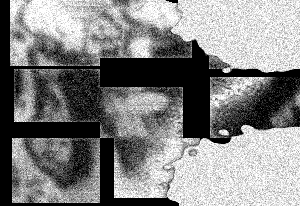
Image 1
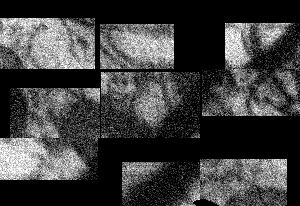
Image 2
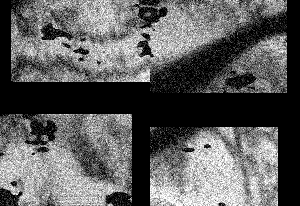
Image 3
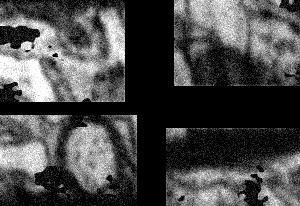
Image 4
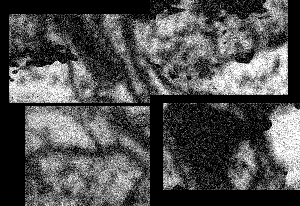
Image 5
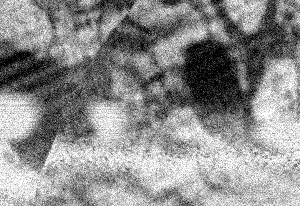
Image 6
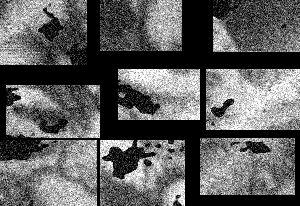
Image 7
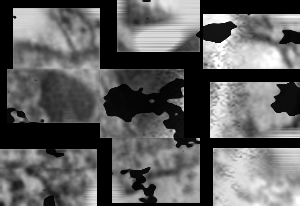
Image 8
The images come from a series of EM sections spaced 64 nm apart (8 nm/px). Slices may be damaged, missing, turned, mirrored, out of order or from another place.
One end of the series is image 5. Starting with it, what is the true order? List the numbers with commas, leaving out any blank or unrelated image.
5, 8, 3, 1, 2, 4, 7, 6

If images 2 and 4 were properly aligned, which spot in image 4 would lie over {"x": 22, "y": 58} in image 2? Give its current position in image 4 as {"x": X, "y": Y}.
{"x": 186, "y": 23}

